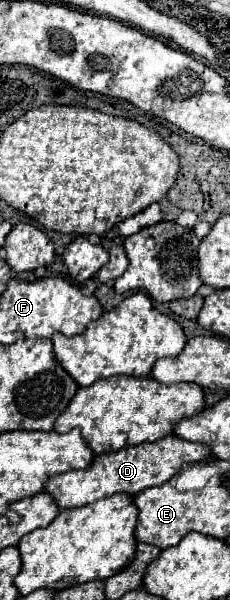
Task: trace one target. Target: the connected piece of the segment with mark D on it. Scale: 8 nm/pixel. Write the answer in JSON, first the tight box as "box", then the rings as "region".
{"box":[45,436,209,508],"region":[[[165,436],[157,442],[143,442],[137,446],[125,446],[121,450],[105,452],[93,458],[89,470],[69,470],[65,474],[55,474],[45,482],[45,492],[55,500],[55,504],[63,508],[81,508],[89,502],[95,502],[105,496],[113,496],[117,492],[137,494],[151,486],[161,486],[169,482],[179,470],[187,464],[197,464],[209,458],[209,448],[203,444],[193,444],[181,440],[177,436]]]}

